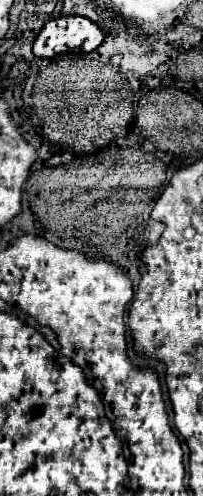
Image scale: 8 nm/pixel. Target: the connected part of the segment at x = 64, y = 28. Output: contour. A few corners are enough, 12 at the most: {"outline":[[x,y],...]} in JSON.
{"outline":[[87,17],[45,23],[37,57],[91,53],[107,33]]}

